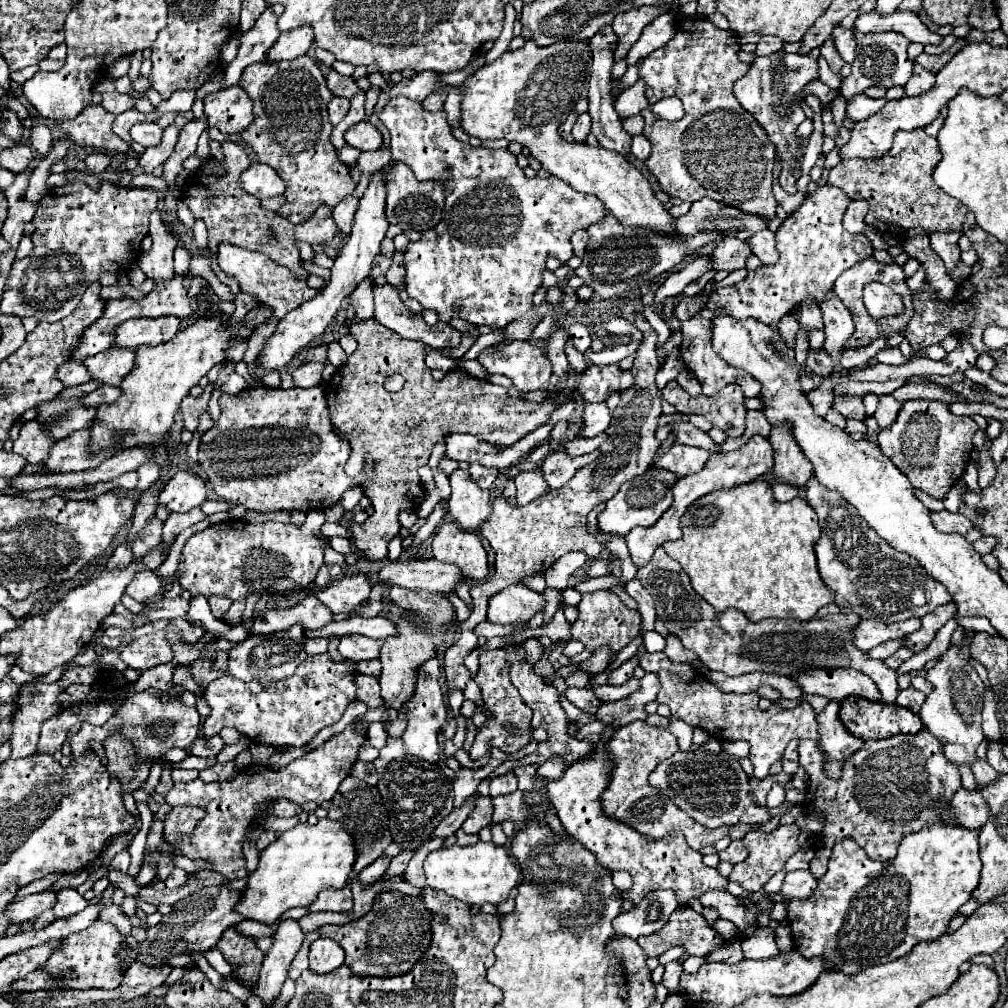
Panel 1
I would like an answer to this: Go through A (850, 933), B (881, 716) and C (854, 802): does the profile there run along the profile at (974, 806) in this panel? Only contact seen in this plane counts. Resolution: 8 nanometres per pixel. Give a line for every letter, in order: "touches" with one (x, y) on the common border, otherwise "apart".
A: touches (966, 828)
B: apart
C: touches (951, 807)

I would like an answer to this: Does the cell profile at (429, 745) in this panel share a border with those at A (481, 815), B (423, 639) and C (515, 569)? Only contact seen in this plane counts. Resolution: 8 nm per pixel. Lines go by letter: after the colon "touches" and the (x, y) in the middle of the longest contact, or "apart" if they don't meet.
A: apart
B: touches (416, 678)
C: touches (442, 669)

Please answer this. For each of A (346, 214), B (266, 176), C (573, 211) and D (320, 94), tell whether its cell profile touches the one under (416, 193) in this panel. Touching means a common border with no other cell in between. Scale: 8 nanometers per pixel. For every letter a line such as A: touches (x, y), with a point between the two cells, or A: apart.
A: apart
B: apart
C: touches (426, 180)
D: apart

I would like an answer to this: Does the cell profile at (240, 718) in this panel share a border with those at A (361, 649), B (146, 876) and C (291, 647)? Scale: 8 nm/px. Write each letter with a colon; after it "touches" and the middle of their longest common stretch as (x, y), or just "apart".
A: touches (350, 658)
B: apart
C: touches (268, 682)

